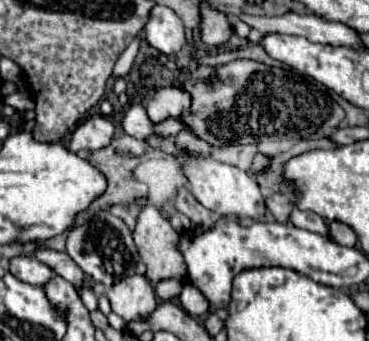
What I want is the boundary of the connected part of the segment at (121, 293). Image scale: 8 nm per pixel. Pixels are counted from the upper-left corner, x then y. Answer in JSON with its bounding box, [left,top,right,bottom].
[107,275,157,323]

